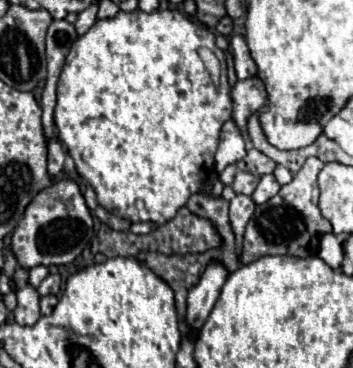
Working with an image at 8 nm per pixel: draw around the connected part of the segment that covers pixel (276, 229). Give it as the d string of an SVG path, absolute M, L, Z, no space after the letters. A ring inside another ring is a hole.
M308 158L306 164L300 168L300 172L294 174L294 180L290 184L282 186L272 200L256 208L244 232L244 246L240 256L242 264L250 264L262 256L288 254L296 258L308 258L318 254L320 238L332 232L332 224L318 210L320 190L318 190L316 178L322 168L324 168L324 162L320 162L318 158Z

